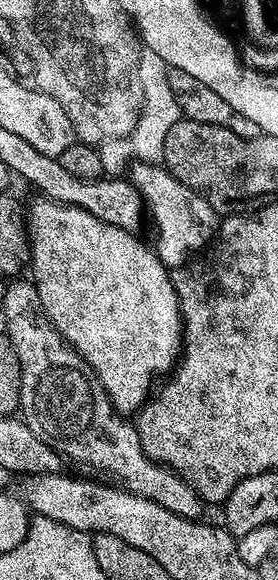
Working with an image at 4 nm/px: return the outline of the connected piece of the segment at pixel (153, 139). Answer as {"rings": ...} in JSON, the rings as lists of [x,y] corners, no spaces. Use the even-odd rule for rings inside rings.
{"rings":[[[144,47],[139,54],[138,70],[143,87],[143,109],[139,112],[137,126],[133,126],[133,130],[128,136],[107,140],[98,145],[101,154],[101,166],[104,173],[111,178],[122,177],[132,162],[159,164],[163,158],[165,138],[169,134],[169,129],[181,119],[177,98],[173,98],[173,86],[169,86],[171,69],[161,58],[161,54],[153,54],[153,50]]]}

